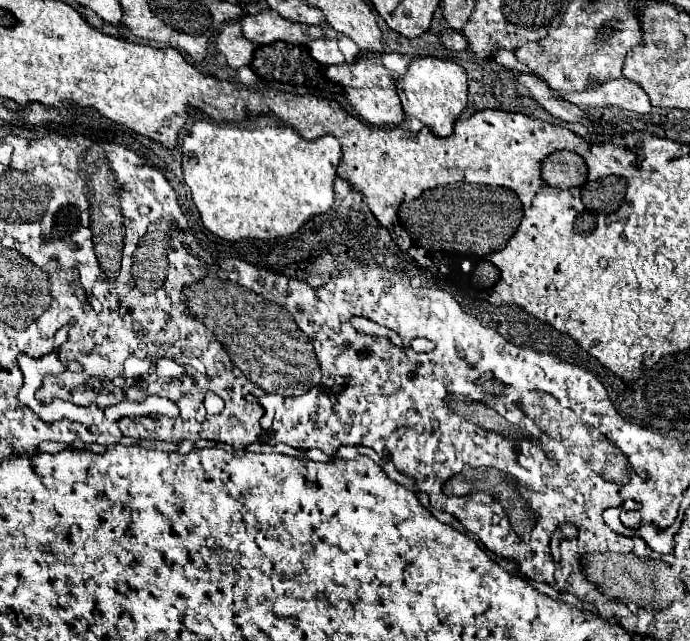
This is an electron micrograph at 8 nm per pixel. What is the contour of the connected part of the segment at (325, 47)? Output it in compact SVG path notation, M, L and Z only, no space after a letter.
M316 39L310 41L310 45L306 45L310 55L320 63L320 65L334 65L334 63L342 63L342 51L338 49L338 41L336 39Z

